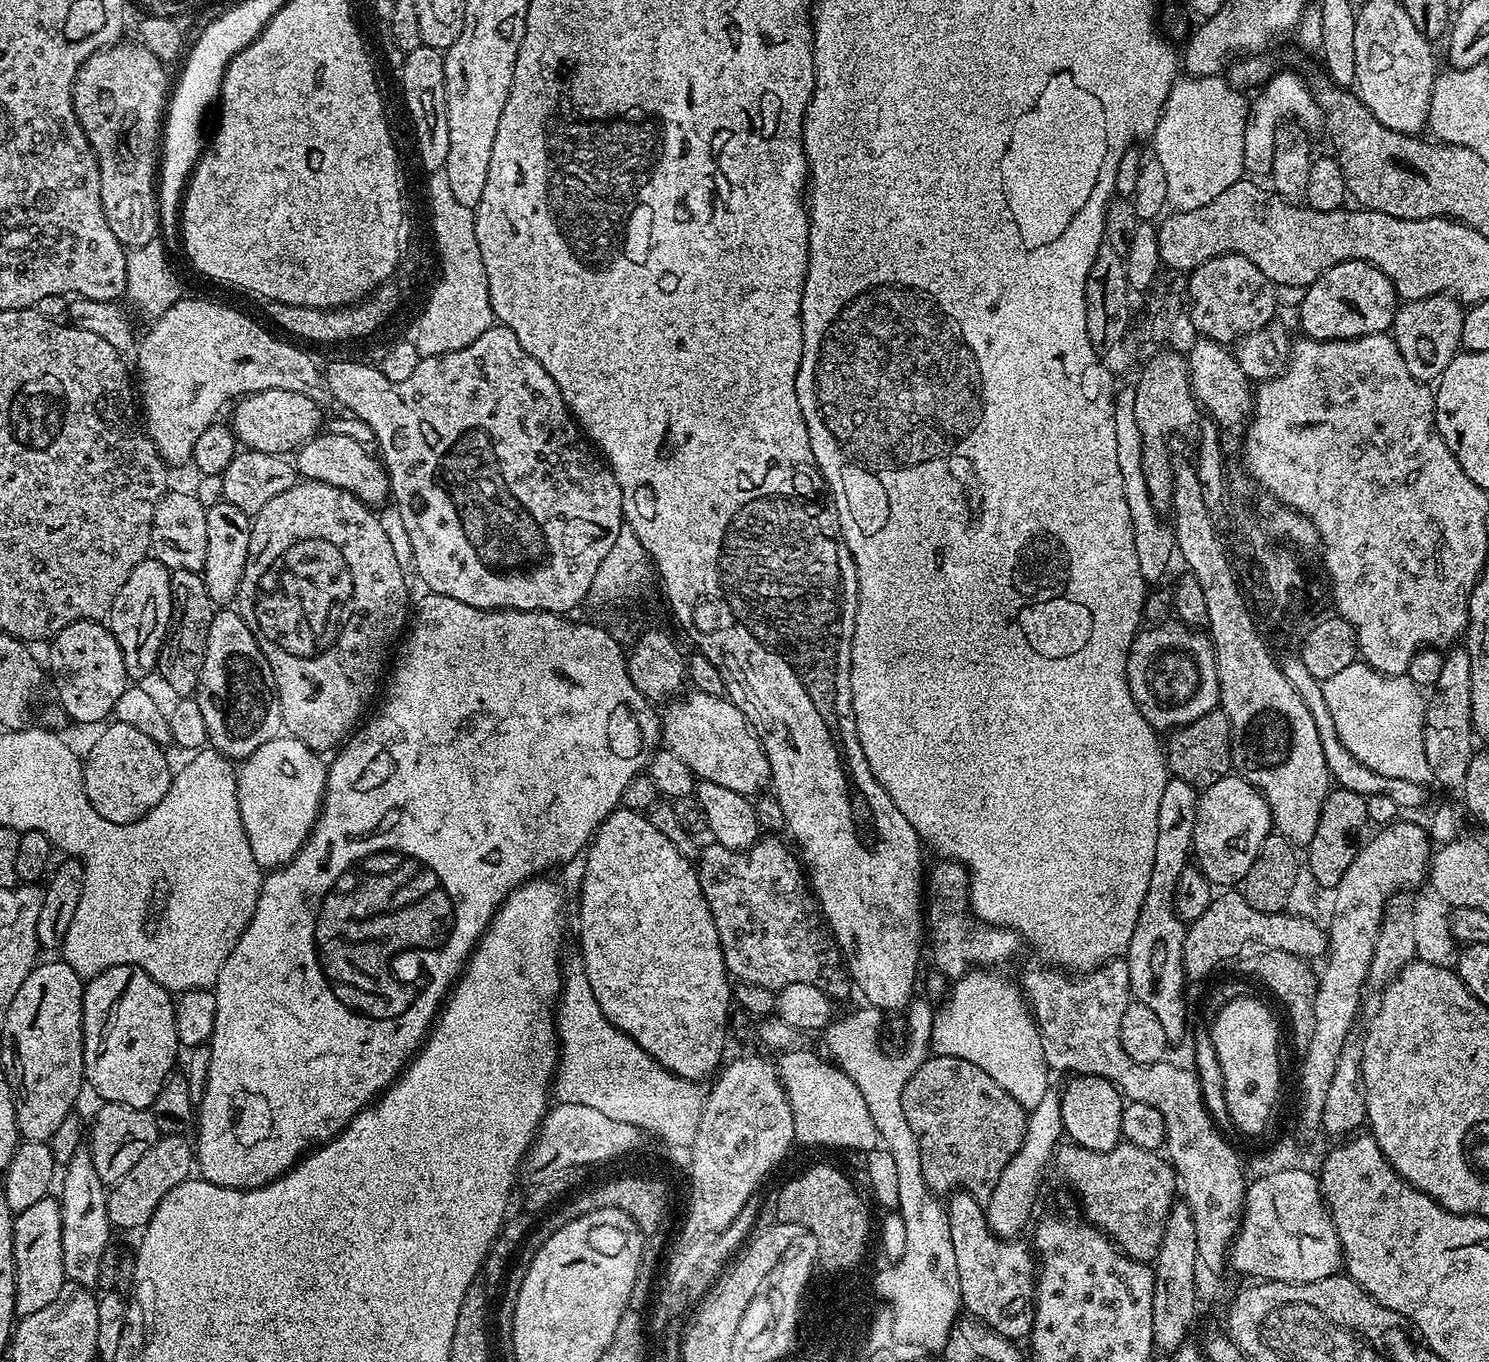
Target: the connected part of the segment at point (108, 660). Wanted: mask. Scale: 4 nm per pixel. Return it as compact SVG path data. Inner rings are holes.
M79 620L51 637L51 644L48 656L57 672L58 704L64 709L65 717L80 724L99 725L107 721L113 715L118 698L130 685L126 662L112 631L95 620Z

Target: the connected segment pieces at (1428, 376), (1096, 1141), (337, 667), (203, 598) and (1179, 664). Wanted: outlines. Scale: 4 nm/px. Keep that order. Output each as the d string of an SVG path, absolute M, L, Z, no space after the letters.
M1451 294L1410 300L1397 307L1390 335L1402 354L1402 362L1406 362L1406 370L1410 370L1414 379L1421 382L1439 381L1446 366L1450 366L1457 352L1461 351L1464 313L1460 301Z
M1101 1076L1071 1077L1065 1088L1062 1088L1060 1105L1062 1106L1062 1122L1067 1139L1081 1148L1089 1148L1095 1152L1109 1152L1121 1143L1122 1116L1126 1097L1119 1092L1109 1080Z
M301 479L290 490L272 496L270 502L266 502L266 506L262 506L262 510L258 510L256 515L251 517L251 521L252 529L250 530L246 570L242 574L240 591L236 594L235 603L238 605L240 617L254 634L266 662L270 662L270 670L274 674L276 693L284 719L283 731L295 740L303 742L311 752L325 754L324 752L329 751L328 753L331 753L339 749L345 737L357 727L358 721L365 715L364 707L371 702L372 695L374 695L373 700L377 695L378 685L381 683L382 673L385 671L386 661L390 656L390 649L397 637L401 635L409 619L408 584L404 581L406 570L398 564L393 547L390 546L390 539L386 538L386 532L382 530L379 515L369 505L362 503L358 497L350 495L346 490L323 484L317 480Z
M174 569L171 573L172 621L164 638L164 645L160 647L158 671L176 694L180 697L191 697L200 685L214 605L199 571Z
M1181 622L1141 627L1128 651L1126 674L1138 710L1154 729L1180 729L1218 708L1216 651L1207 631Z

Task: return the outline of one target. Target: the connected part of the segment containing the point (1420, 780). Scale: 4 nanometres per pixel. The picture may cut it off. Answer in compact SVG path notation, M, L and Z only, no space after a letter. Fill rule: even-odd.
M1357 662L1346 666L1334 678L1323 681L1326 706L1330 708L1330 718L1334 718L1334 730L1338 730L1338 738L1342 738L1342 746L1350 750L1350 754L1362 766L1370 766L1378 774L1386 778L1406 778L1406 782L1414 782L1425 786L1433 783L1430 763L1426 760L1423 749L1425 693L1407 674L1388 676L1384 672L1374 670L1369 664Z

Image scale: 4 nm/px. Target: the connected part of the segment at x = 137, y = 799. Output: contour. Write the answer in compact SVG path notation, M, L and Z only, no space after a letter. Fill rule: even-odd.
M117 720L105 723L100 730L100 737L82 760L86 798L90 798L90 806L94 806L102 818L129 824L162 802L166 790L170 790L174 773L166 762L164 751L156 745L154 738L146 738L142 730Z

